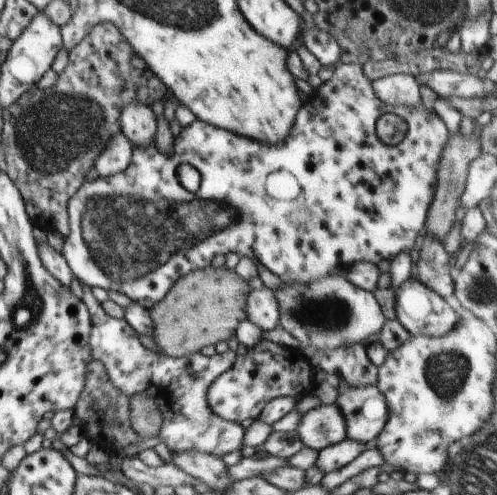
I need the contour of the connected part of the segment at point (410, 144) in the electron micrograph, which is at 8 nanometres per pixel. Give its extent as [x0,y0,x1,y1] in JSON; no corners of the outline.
[61,62,449,310]

